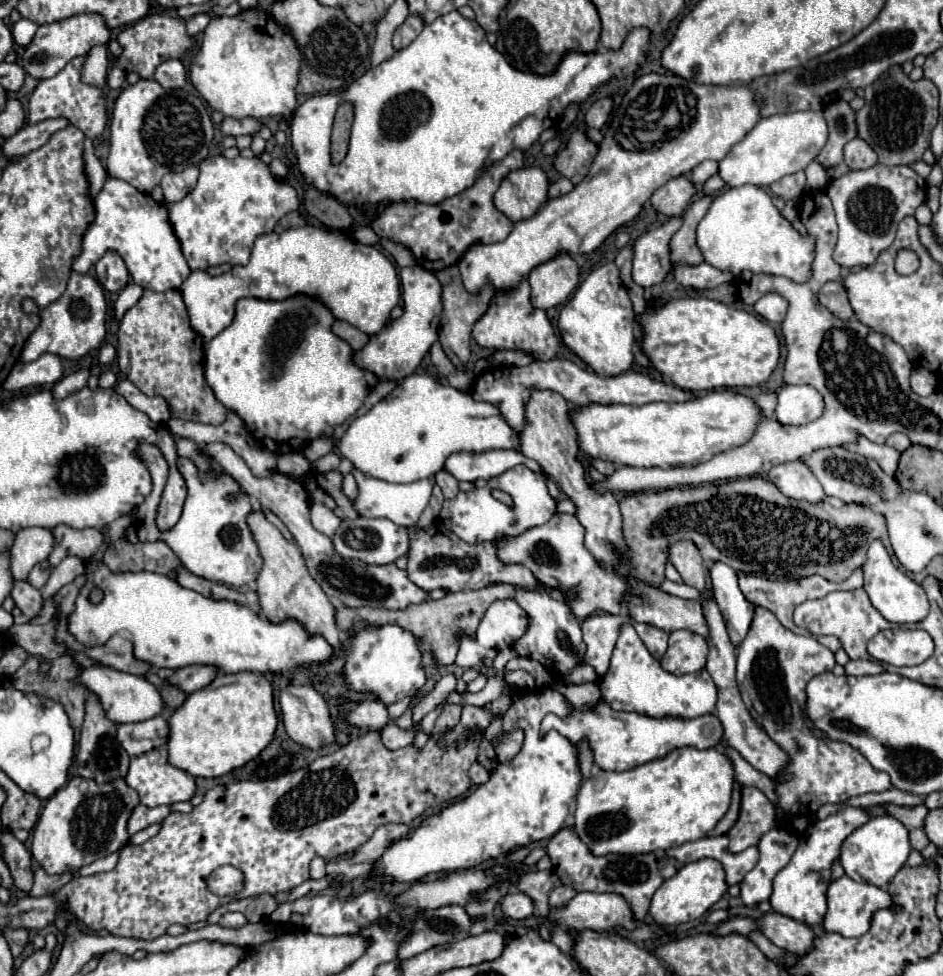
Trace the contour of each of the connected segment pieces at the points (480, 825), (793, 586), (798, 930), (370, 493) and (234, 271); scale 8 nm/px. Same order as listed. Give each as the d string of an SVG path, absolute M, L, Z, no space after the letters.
M545 689L541 693L523 695L519 701L513 703L513 707L503 715L501 729L503 731L523 729L525 743L523 743L523 749L519 751L519 755L513 761L499 765L495 769L495 773L491 775L491 779L485 785L479 785L467 799L441 809L433 817L429 817L421 827L417 827L407 839L395 841L383 853L381 861L375 863L375 875L377 875L379 883L385 883L385 881L411 883L429 873L469 869L483 861L501 857L501 855L513 851L515 847L523 847L523 845L529 845L531 841L539 841L539 839L549 839L549 837L553 837L553 833L557 833L557 829L563 827L569 807L573 803L573 797L581 785L581 773L579 773L579 765L577 765L577 751L573 749L573 745L569 745L569 741L565 741L565 737L559 737L559 733L553 731L545 739L539 739L537 729L539 729L541 719L545 717L545 713L557 713L559 717L565 717L569 713L569 701L553 689Z
M857 569L845 583L833 583L833 581L827 581L823 579L821 575L811 575L807 579L791 579L791 581L767 581L763 577L757 577L757 575L747 575L747 573L739 573L739 587L745 595L745 599L757 607L765 607L769 609L771 613L777 615L777 619L781 621L783 627L795 631L795 633L803 633L803 629L795 627L793 623L793 609L797 605L801 605L805 599L819 599L819 597L825 597L829 591L837 591L837 589L845 589L845 591L855 591L855 589L861 589L863 587L863 573L861 569Z
M767 913L757 919L757 927L769 941L773 941L773 945L793 955L805 955L809 949L813 949L815 935L811 927L791 917L779 913Z
M353 469L353 475L355 475L357 485L359 485L359 495L355 499L357 511L363 517L385 517L385 519L389 519L389 521L393 521L397 525L405 525L405 527L411 527L411 525L417 523L419 515L423 513L423 509L429 503L431 489L435 485L435 479L433 477L399 485L399 483L387 483L383 479L369 477L369 475L365 475L365 473L357 471L357 469Z
M313 223L297 227L297 229L287 229L283 233L271 231L271 233L259 235L255 239L247 265L235 265L231 267L231 271L221 273L217 277L201 269L191 271L191 275L183 281L179 291L183 295L183 301L191 319L191 327L203 339L203 343L211 341L217 333L221 333L225 327L231 325L233 315L235 315L235 303L241 297L279 301L279 299L291 297L293 293L309 293L321 299L333 311L337 319L351 323L353 327L357 327L359 331L367 335L377 335L389 323L391 309L399 303L399 297L401 297L397 271L381 251L377 251L375 247L367 247L357 241L351 241L343 233L333 233Z

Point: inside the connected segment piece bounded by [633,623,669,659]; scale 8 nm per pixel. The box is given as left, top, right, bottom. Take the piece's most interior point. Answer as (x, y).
(655, 640)

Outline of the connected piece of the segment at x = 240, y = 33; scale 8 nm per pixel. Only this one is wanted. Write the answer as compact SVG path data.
M243 11L235 17L213 17L209 21L209 25L205 27L205 33L203 33L203 43L201 43L201 49L199 53L193 57L191 61L191 69L189 69L189 79L191 83L195 85L195 89L201 93L201 97L209 103L211 109L215 111L221 111L225 117L233 117L233 119L243 119L243 117L255 117L255 119L265 119L265 117L275 117L275 115L281 115L283 119L291 119L295 107L297 107L297 95L295 95L295 85L297 85L297 73L299 73L299 51L295 47L295 41L293 37L281 27L277 25L269 15L261 13L261 11Z

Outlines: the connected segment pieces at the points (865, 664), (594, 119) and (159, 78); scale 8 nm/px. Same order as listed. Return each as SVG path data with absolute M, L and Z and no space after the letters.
M849 661L845 665L847 675L877 675L883 673L883 667L875 661Z
M609 97L591 103L591 107L589 107L587 113L585 113L585 123L587 123L589 127L601 129L601 127L605 125L605 121L609 119L611 109L613 109L613 101L611 101Z
M171 59L171 61L165 61L157 67L153 79L159 85L163 85L165 89L181 89L187 83L187 71L181 61Z

